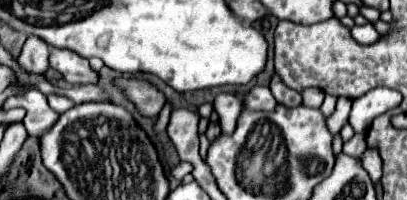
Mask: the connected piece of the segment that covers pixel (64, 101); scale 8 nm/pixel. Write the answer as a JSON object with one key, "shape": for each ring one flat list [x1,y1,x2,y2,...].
{"shape":[[56,94,48,95,47,99,50,107,58,114,66,112,75,105,68,98]]}

